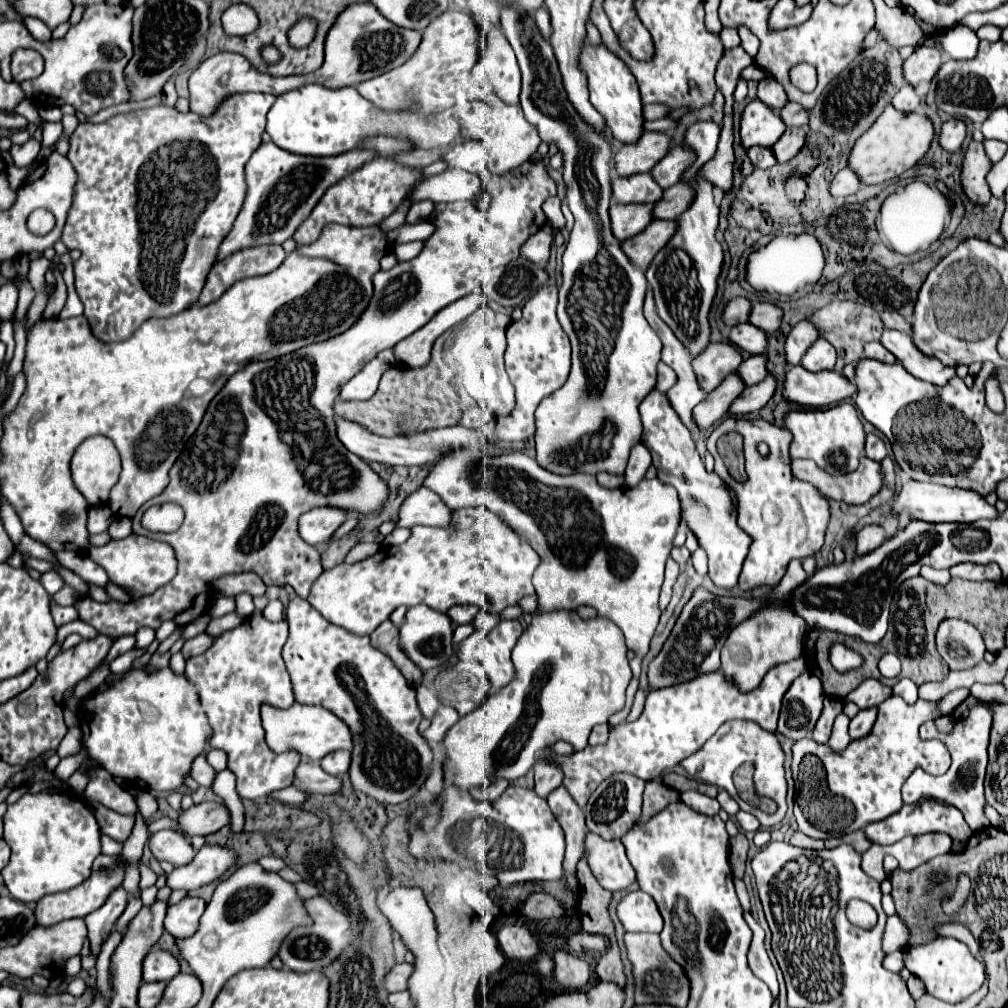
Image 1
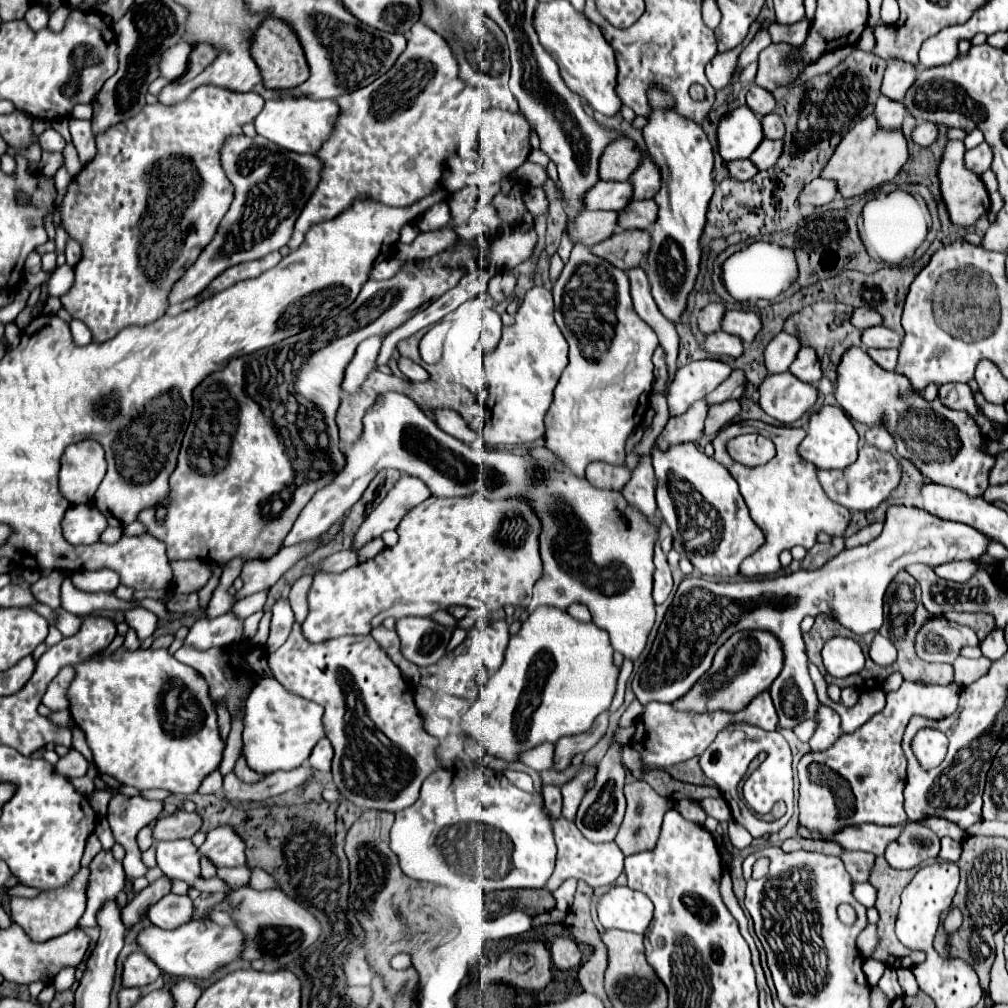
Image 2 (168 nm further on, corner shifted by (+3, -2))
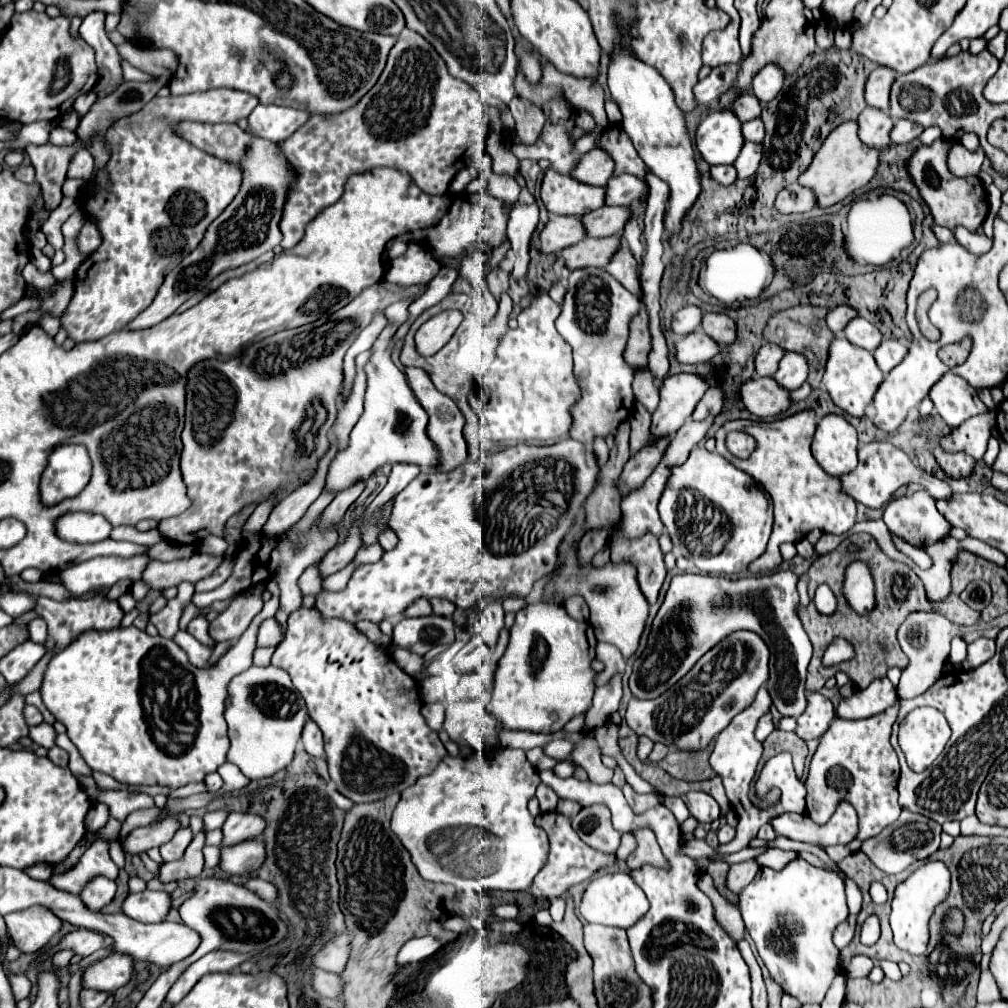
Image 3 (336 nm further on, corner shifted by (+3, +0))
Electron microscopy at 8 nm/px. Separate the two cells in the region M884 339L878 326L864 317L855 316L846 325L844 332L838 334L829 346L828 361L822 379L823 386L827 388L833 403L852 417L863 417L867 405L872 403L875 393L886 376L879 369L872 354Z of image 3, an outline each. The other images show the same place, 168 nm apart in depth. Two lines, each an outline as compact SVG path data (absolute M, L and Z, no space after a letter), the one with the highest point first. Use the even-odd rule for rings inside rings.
M861 316L852 318L846 325L843 334L852 345L870 352L875 351L885 339L878 326Z
M843 333L838 334L829 346L828 361L822 379L823 386L827 388L833 403L852 417L863 417L867 405L872 403L885 376L872 352L852 345Z

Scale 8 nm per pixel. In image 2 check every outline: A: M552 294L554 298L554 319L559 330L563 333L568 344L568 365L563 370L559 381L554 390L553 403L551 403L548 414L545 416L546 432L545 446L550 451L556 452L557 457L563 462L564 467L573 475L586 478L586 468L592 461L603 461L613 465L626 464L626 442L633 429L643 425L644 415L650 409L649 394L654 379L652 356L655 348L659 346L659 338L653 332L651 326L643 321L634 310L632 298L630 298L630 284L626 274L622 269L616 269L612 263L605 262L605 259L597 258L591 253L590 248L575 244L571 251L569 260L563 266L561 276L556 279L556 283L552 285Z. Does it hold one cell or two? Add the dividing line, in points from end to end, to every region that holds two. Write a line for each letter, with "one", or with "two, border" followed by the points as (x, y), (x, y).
A: one

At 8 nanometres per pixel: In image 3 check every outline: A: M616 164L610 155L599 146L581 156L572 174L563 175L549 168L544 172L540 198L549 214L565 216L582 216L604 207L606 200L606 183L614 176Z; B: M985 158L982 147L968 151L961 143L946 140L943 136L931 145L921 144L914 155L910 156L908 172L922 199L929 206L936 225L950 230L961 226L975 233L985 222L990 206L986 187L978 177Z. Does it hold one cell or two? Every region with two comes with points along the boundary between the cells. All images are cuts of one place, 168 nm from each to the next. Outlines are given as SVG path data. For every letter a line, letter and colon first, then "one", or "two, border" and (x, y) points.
A: two, border (570, 176), (586, 184), (605, 187)
B: two, border (954, 142), (947, 154), (948, 168), (958, 176), (977, 176)

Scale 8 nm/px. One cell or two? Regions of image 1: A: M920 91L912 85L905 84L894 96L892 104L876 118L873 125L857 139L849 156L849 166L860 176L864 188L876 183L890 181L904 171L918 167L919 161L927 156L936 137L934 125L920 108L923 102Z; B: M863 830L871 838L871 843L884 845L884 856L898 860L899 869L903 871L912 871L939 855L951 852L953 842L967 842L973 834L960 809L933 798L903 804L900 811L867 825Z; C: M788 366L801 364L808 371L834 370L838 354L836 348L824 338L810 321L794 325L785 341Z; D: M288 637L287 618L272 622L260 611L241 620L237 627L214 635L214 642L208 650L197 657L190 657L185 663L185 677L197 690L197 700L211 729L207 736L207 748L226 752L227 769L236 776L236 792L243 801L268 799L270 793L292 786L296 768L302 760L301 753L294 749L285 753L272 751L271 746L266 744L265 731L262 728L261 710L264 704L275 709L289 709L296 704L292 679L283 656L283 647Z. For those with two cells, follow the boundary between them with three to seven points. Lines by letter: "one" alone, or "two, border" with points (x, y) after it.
A: two, border (891, 105), (904, 112), (919, 111)
B: two, border (953, 841), (945, 832), (930, 831), (922, 834), (908, 834), (892, 843), (884, 845)
C: two, border (820, 338), (805, 352), (801, 358), (801, 363)
D: one

